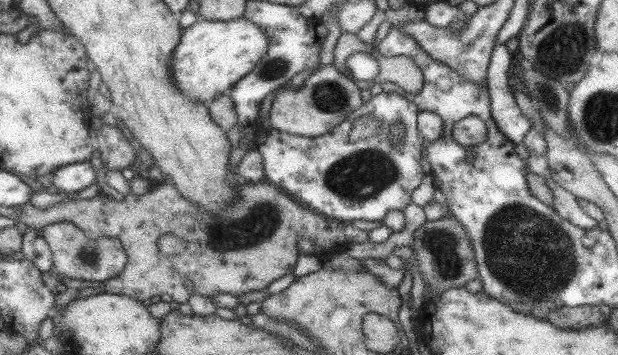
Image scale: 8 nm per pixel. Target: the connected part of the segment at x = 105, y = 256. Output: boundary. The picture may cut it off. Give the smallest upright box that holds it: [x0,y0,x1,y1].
[41,221,128,282]

